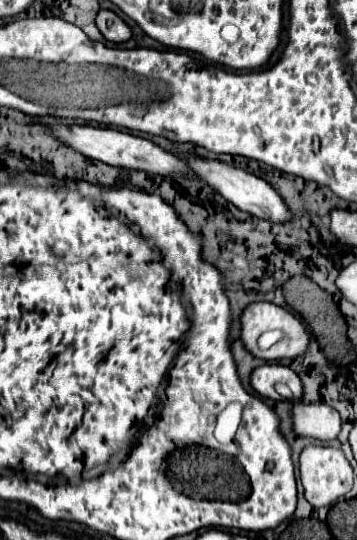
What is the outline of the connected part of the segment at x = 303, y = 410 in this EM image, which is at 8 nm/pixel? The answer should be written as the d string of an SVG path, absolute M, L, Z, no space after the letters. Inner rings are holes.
M295 400L291 408L291 420L293 420L293 432L297 436L335 440L341 430L339 412L323 402L303 404L301 400Z

